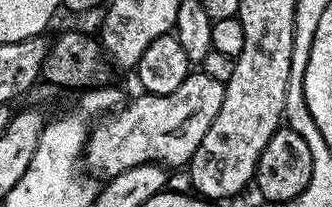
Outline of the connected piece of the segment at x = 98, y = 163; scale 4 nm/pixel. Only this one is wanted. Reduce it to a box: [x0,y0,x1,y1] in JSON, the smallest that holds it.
[85,72,224,180]

